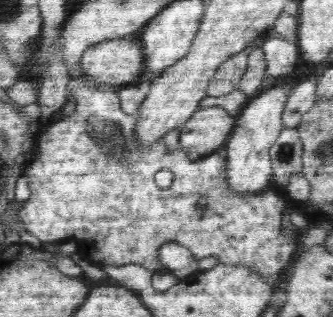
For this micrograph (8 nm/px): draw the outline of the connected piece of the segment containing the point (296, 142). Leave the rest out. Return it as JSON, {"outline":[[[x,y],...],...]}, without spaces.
{"outline":[[[282,129],[270,150],[272,180],[285,187],[291,175],[303,171],[303,147],[296,129]]]}

